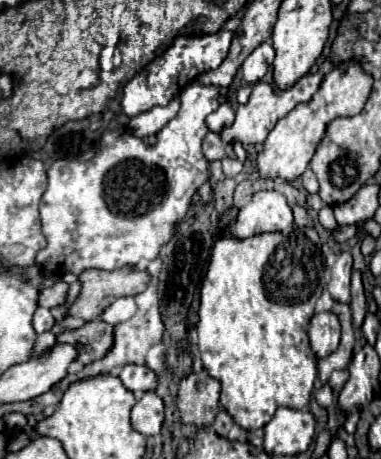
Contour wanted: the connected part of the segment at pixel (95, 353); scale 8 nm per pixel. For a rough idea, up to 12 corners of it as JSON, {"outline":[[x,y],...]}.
{"outline":[[102,320],[64,330],[56,344],[72,344],[76,362],[102,358],[112,346],[112,326]]}

